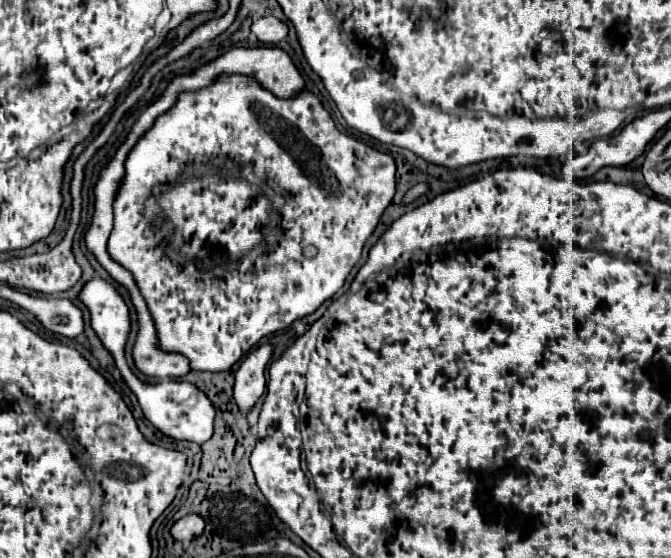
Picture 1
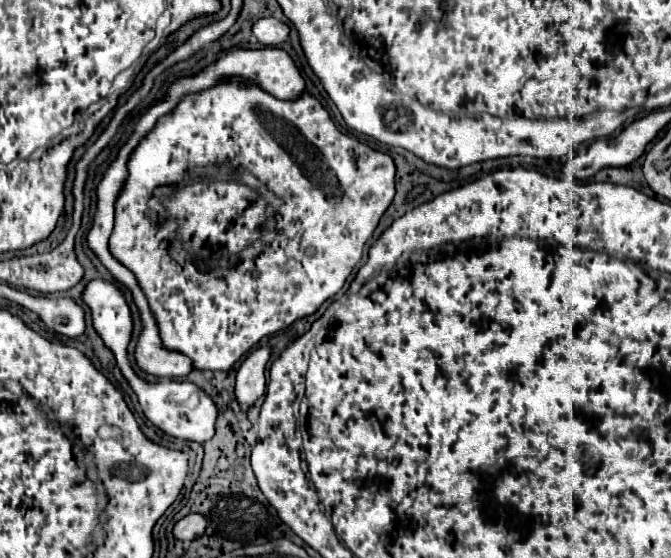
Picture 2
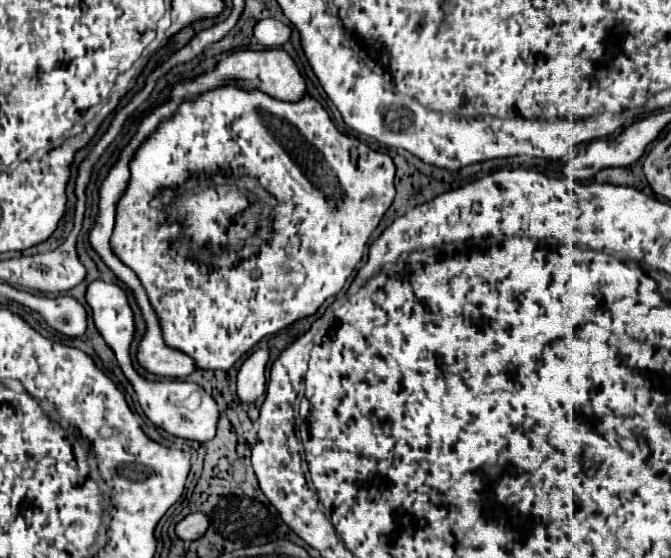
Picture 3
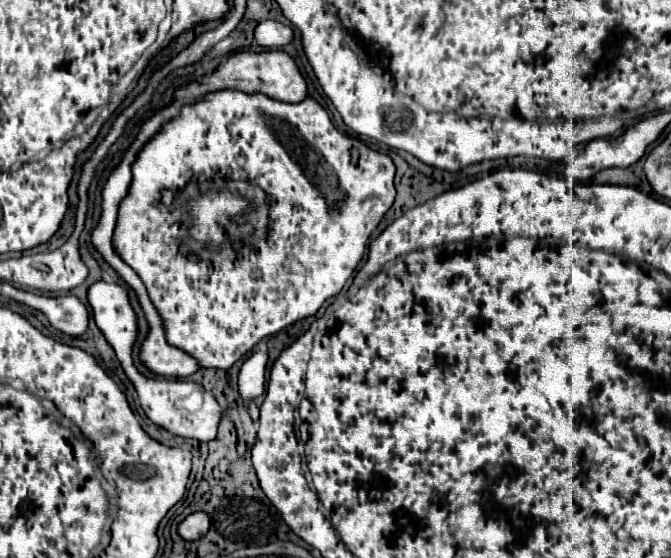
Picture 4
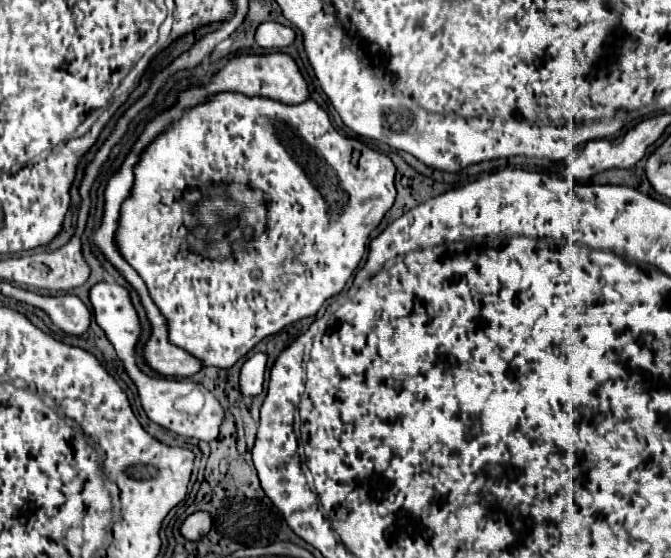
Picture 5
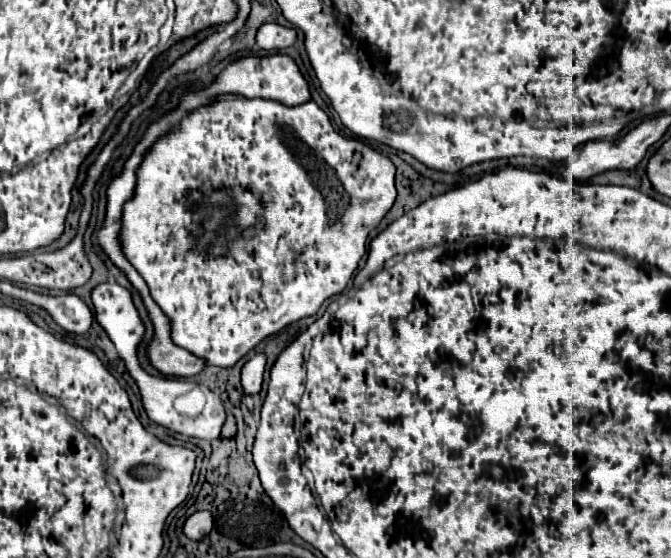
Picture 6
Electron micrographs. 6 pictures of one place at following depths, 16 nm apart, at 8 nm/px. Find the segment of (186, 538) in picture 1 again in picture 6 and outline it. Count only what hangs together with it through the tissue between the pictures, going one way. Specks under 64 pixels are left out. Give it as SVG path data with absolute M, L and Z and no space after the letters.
M208 510L202 512L194 512L186 524L184 524L184 534L192 540L202 540L204 536L210 534L210 530L214 528L214 516Z

